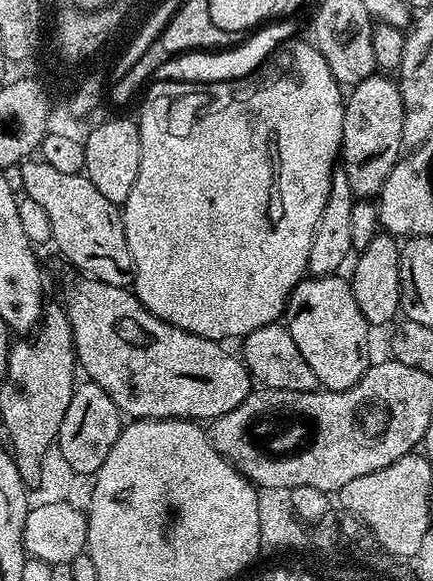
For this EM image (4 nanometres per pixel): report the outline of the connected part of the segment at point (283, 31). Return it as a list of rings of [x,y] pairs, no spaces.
[[[286,17],[281,21],[267,22],[265,25],[259,26],[249,37],[246,37],[251,37],[251,39],[244,40],[239,47],[231,46],[229,49],[183,51],[171,54],[170,58],[164,61],[164,65],[161,65],[160,69],[156,69],[153,78],[164,83],[196,84],[227,83],[229,79],[242,79],[246,75],[253,75],[255,69],[261,67],[276,48],[287,43],[289,39],[295,38],[294,21],[293,18]]]

